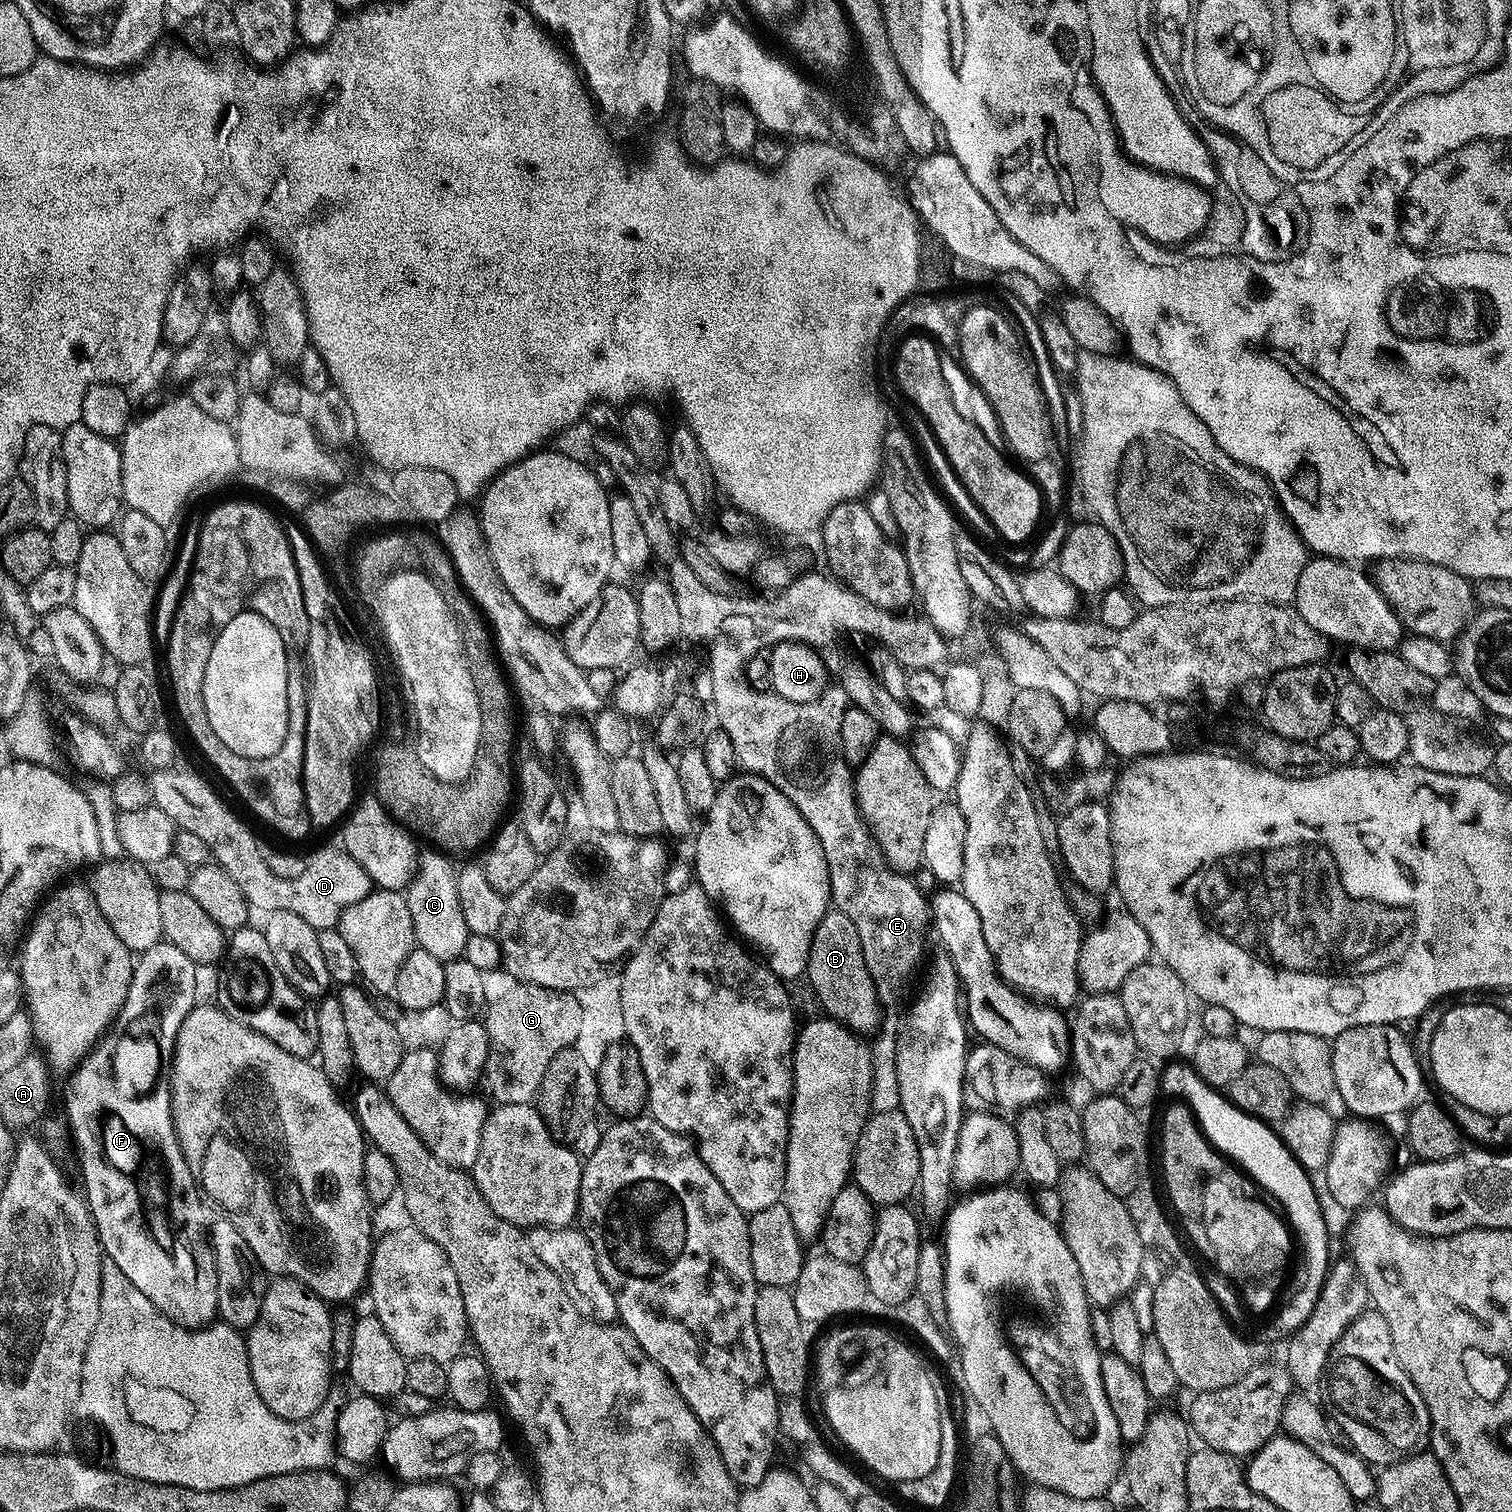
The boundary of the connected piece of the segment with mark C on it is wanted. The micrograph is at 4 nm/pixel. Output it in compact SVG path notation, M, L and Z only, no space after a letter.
M439 850L431 851L419 853L416 875L412 877L412 882L406 889L410 922L414 926L416 935L415 943L422 950L426 950L426 954L434 954L434 958L439 960L445 962L458 960L464 955L464 947L470 935L466 922L462 919L462 906L458 902L458 886L456 885L458 872L457 869L452 869L452 864L448 861L451 859L445 853Z

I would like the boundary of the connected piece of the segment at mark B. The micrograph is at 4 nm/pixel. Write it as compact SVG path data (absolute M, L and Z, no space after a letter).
M829 910L822 922L818 922L818 930L812 935L806 980L812 983L812 992L817 1002L828 1011L825 1013L845 1028L856 1034L865 1034L875 1033L881 1027L882 1005L870 978L870 970L864 965L858 930L854 930L854 922L846 918L846 914Z

